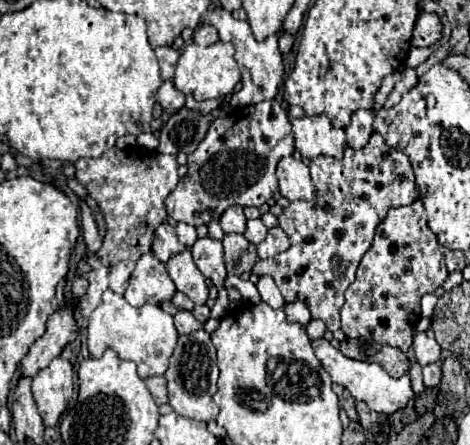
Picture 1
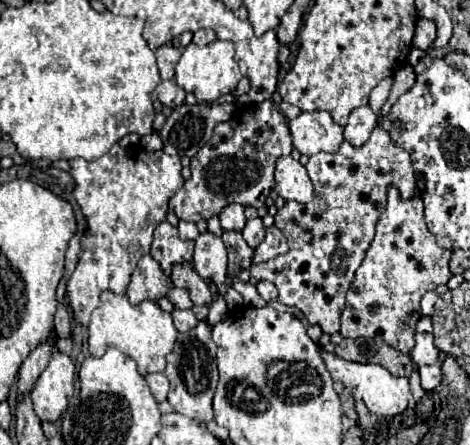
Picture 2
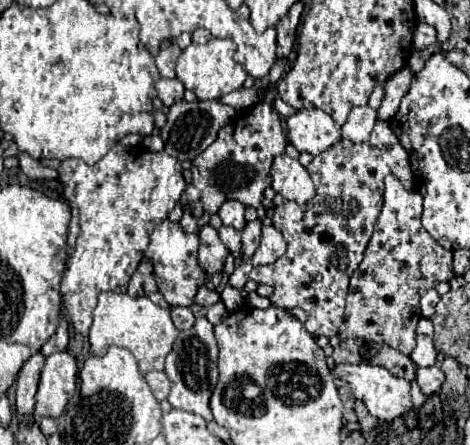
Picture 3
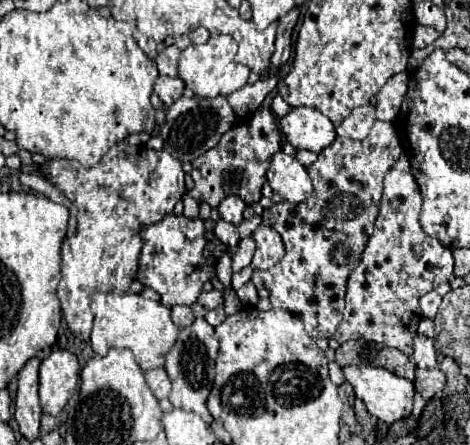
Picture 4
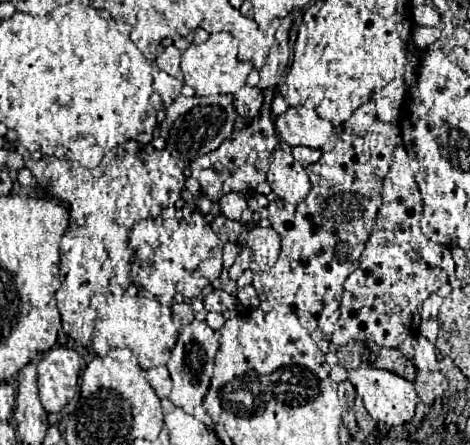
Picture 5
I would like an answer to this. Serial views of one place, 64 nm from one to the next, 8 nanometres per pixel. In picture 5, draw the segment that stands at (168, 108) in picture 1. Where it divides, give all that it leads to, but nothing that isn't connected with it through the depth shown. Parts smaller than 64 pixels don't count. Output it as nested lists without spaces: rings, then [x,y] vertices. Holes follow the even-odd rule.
[[[154,68],[152,78],[154,78],[154,84],[152,84],[152,86],[154,86],[154,92],[160,96],[160,100],[162,100],[164,106],[170,106],[170,104],[180,96],[182,84],[180,84],[176,78],[164,74],[164,72],[158,70],[158,68]]]

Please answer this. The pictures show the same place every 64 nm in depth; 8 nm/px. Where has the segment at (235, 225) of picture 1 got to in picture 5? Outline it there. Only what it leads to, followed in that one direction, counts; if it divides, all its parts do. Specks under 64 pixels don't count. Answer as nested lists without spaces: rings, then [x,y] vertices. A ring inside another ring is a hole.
[[[230,192],[230,194],[224,194],[220,200],[218,200],[218,206],[220,206],[220,212],[230,218],[230,220],[240,220],[242,212],[248,208],[246,206],[246,198],[238,192]]]

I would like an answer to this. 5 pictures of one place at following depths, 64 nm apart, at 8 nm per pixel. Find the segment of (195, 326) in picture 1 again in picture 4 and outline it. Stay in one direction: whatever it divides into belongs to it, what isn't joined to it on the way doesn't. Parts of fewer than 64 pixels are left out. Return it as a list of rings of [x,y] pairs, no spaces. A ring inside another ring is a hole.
[[[174,306],[172,308],[172,322],[178,326],[178,328],[186,328],[194,322],[194,314],[190,310],[190,306]]]

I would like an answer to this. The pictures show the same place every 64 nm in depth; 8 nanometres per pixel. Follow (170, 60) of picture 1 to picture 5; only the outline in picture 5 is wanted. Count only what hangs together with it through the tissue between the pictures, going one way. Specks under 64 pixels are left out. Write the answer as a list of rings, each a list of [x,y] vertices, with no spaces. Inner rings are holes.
[[[168,46],[168,48],[164,48],[158,54],[156,66],[158,66],[158,70],[166,72],[168,76],[172,76],[176,80],[182,80],[182,72],[180,72],[180,52],[174,46]]]

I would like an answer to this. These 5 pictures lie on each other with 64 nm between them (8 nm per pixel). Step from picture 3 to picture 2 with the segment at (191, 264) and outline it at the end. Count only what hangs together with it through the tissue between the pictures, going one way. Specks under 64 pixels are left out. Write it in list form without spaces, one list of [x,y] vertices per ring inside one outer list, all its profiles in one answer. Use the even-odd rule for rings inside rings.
[[[162,222],[154,230],[154,242],[150,256],[160,262],[164,274],[170,274],[172,264],[182,264],[182,262],[192,262],[192,252],[194,252],[194,242],[192,240],[180,240],[176,226],[170,222]],[[172,288],[166,298],[168,298],[176,308],[192,308],[192,300],[190,300],[188,292],[184,292],[184,288]]]

